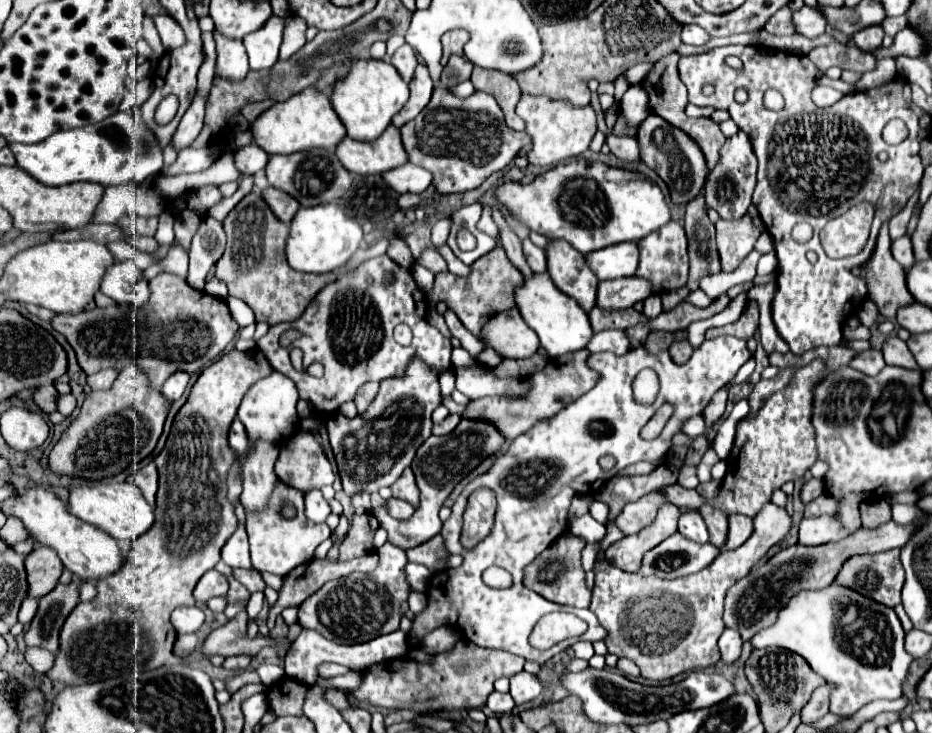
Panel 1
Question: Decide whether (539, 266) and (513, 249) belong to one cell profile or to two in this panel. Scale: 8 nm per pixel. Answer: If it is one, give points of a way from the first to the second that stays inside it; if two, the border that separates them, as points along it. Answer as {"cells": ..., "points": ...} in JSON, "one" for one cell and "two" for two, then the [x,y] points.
{"cells":"two","points":[[522,241],[526,262],[528,263],[528,266],[530,266],[530,268],[534,271],[535,275]]}

